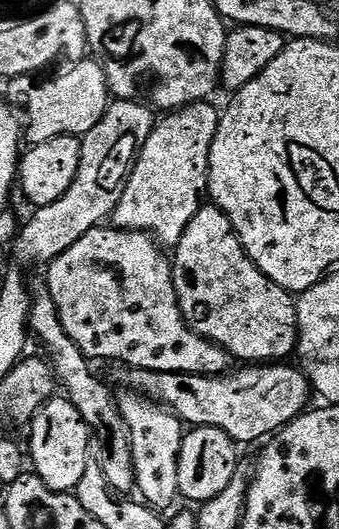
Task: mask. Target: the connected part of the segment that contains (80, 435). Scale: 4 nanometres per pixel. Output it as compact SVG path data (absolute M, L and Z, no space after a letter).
M52 397L35 412L29 424L31 443L39 451L30 452L29 463L34 474L38 475L49 489L74 492L85 474L86 461L93 455L93 436L81 413L66 397Z

